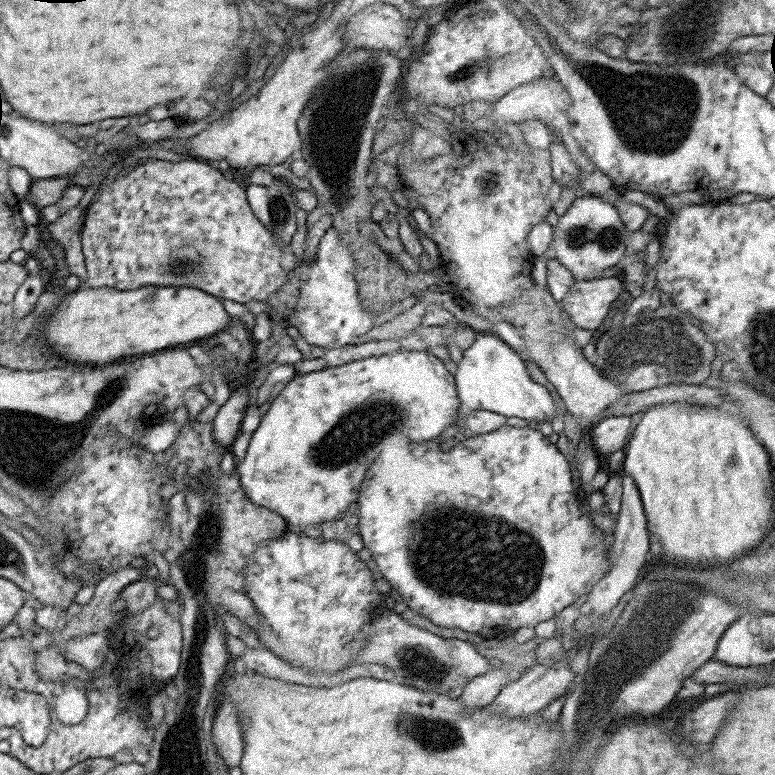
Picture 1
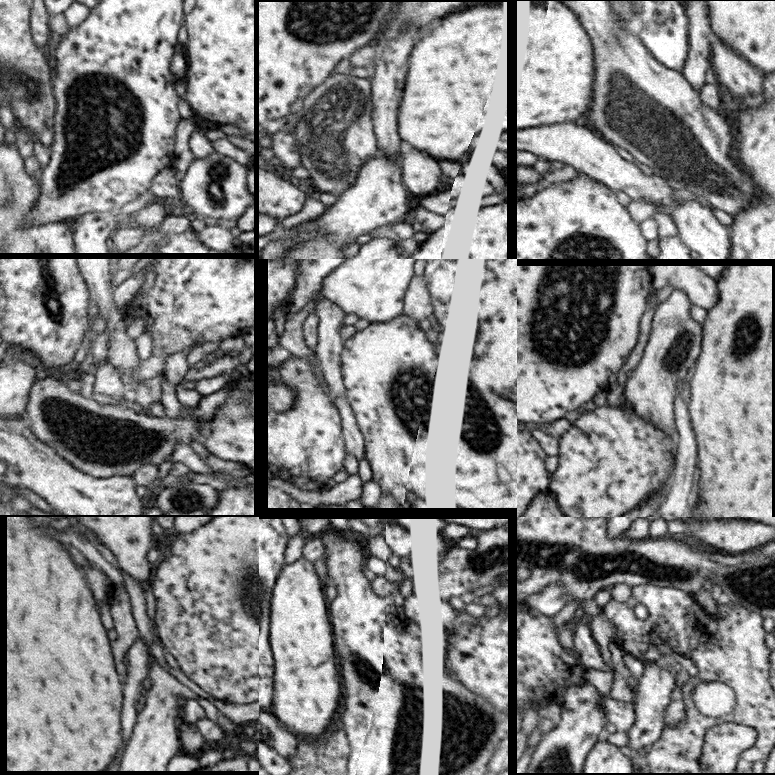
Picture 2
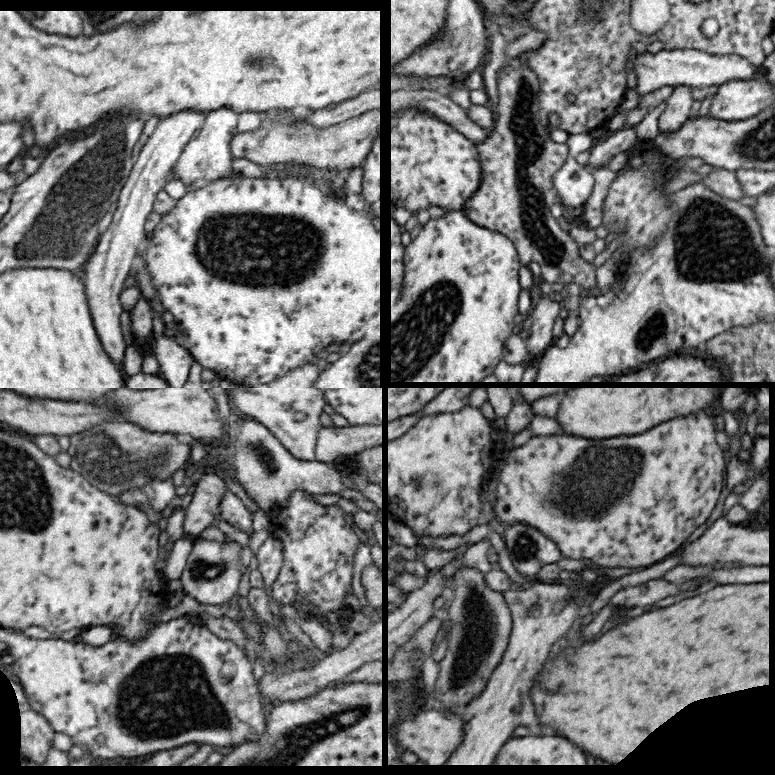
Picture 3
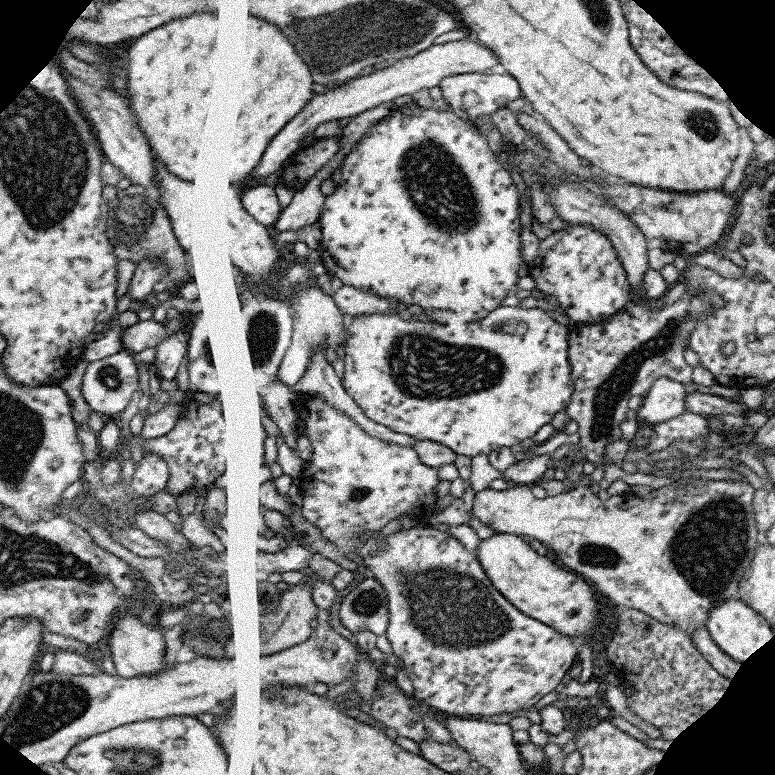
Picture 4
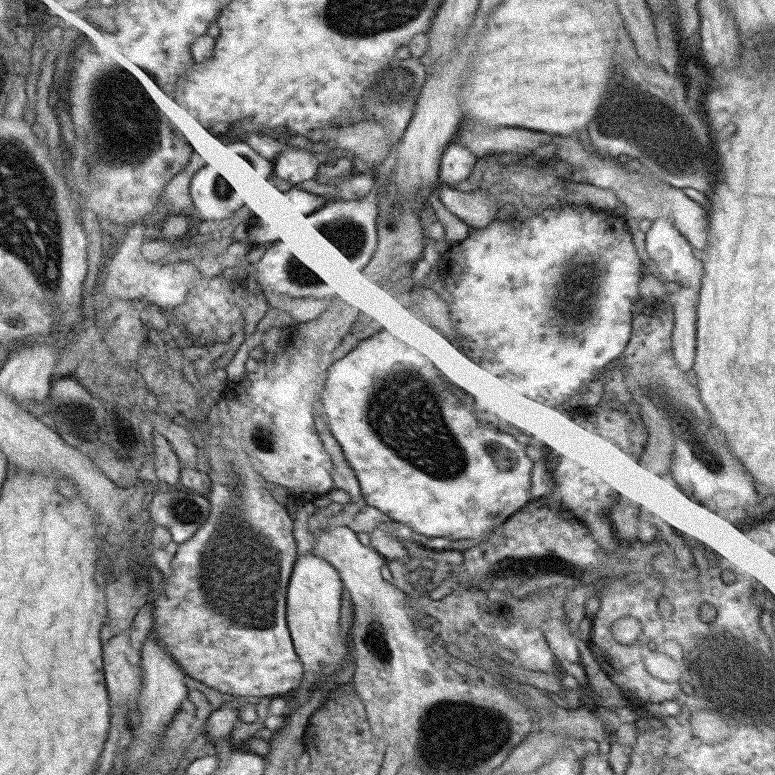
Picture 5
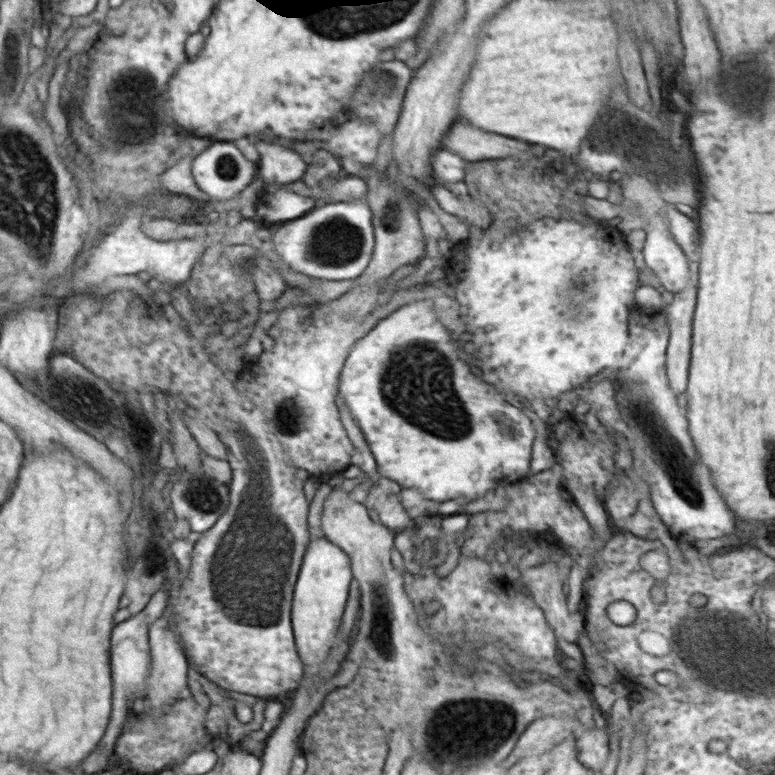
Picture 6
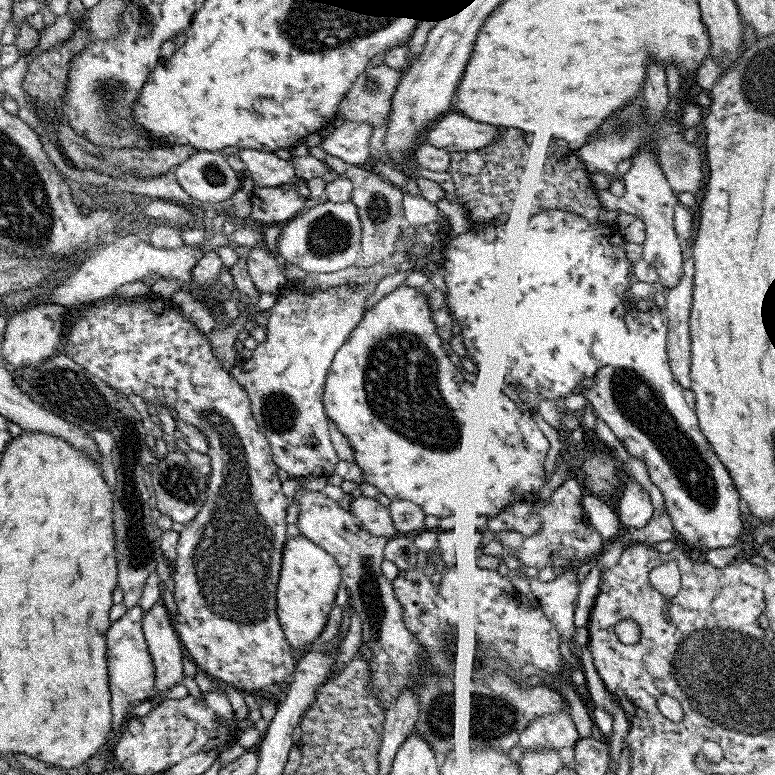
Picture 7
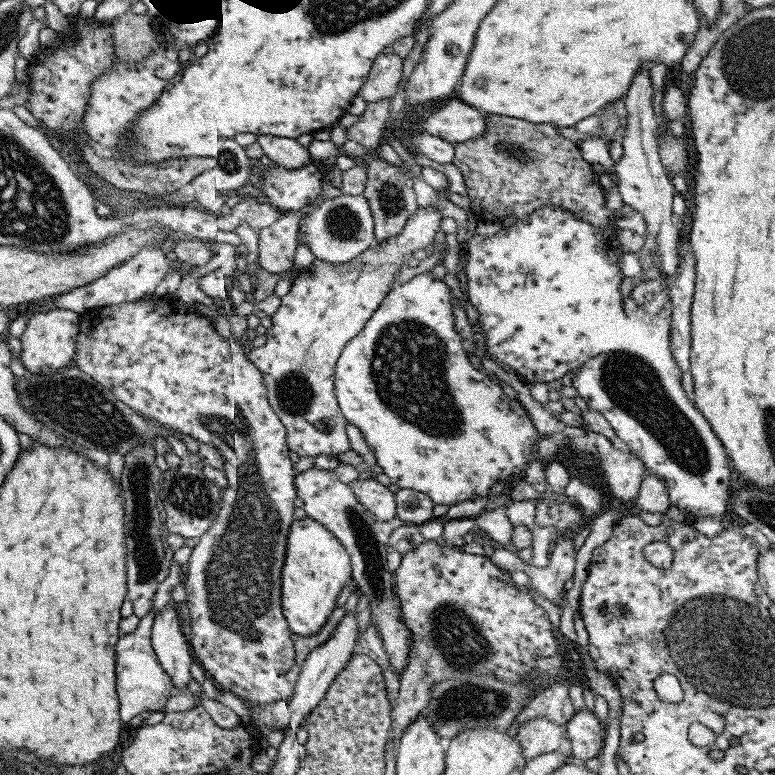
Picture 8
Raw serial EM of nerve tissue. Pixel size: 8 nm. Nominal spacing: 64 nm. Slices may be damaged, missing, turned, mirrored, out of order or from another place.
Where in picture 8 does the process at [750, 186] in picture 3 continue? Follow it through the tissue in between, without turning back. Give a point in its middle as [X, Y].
[538, 736]

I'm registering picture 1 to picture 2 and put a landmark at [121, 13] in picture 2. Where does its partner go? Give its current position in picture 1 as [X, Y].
[762, 130]

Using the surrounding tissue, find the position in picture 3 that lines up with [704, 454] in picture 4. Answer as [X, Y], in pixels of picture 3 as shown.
[636, 191]

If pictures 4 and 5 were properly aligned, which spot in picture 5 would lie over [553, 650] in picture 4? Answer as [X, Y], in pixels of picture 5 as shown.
[280, 672]

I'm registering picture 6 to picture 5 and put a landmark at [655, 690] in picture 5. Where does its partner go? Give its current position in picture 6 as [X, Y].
[646, 664]

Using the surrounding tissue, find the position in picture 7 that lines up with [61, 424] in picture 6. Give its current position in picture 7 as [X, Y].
[52, 416]

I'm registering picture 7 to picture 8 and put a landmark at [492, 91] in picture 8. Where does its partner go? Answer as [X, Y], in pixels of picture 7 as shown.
[494, 100]

